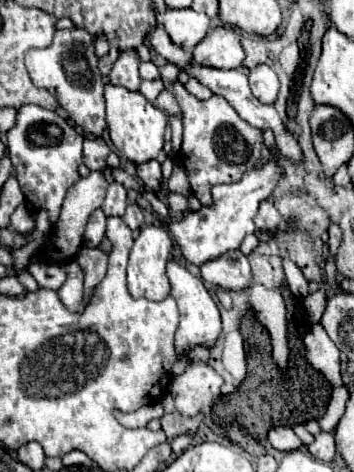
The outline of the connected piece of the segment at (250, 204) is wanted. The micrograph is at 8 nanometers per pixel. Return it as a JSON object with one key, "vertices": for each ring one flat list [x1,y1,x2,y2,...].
{"vertices":[[270,129,264,131,264,143,270,151,268,163,254,165,250,171,244,173,244,177,238,183,212,187,214,203,210,207,202,207,200,211,186,213,182,221,176,221,176,223,170,225,170,233,176,239,182,255,186,257,186,261,190,261,194,265,202,265,206,261,218,259,220,255,224,255,232,249,240,249,242,239,256,231,252,219,254,219,260,203,270,199,276,183,284,177,284,169,282,169,282,165,278,163,278,157,276,157,274,133]]}

